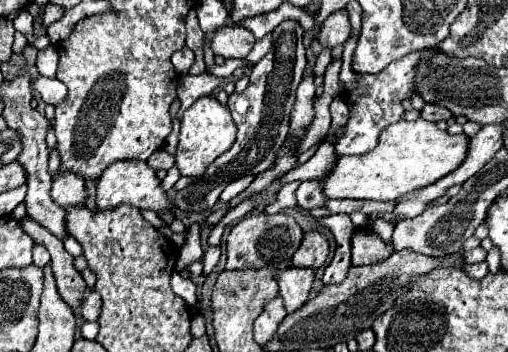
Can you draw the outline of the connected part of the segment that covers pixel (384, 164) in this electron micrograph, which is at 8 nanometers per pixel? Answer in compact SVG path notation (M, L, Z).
M413 120L395 122L379 134L377 146L363 156L337 156L333 170L321 178L321 190L327 198L363 198L393 200L403 192L413 192L443 178L455 170L467 154L467 136L449 136L435 122Z

